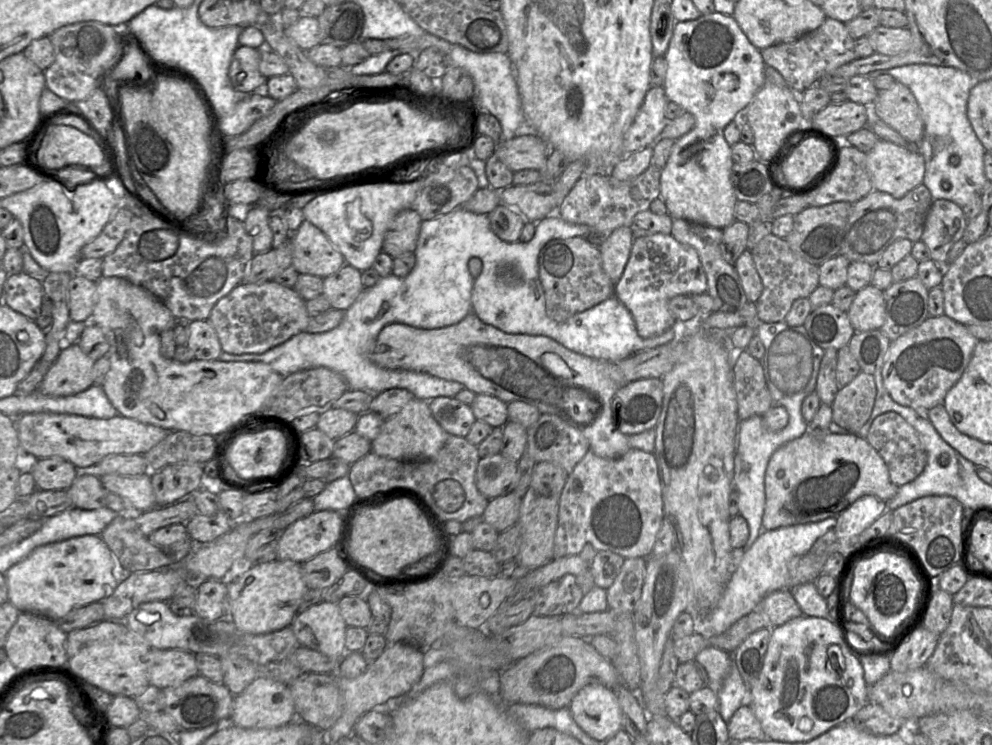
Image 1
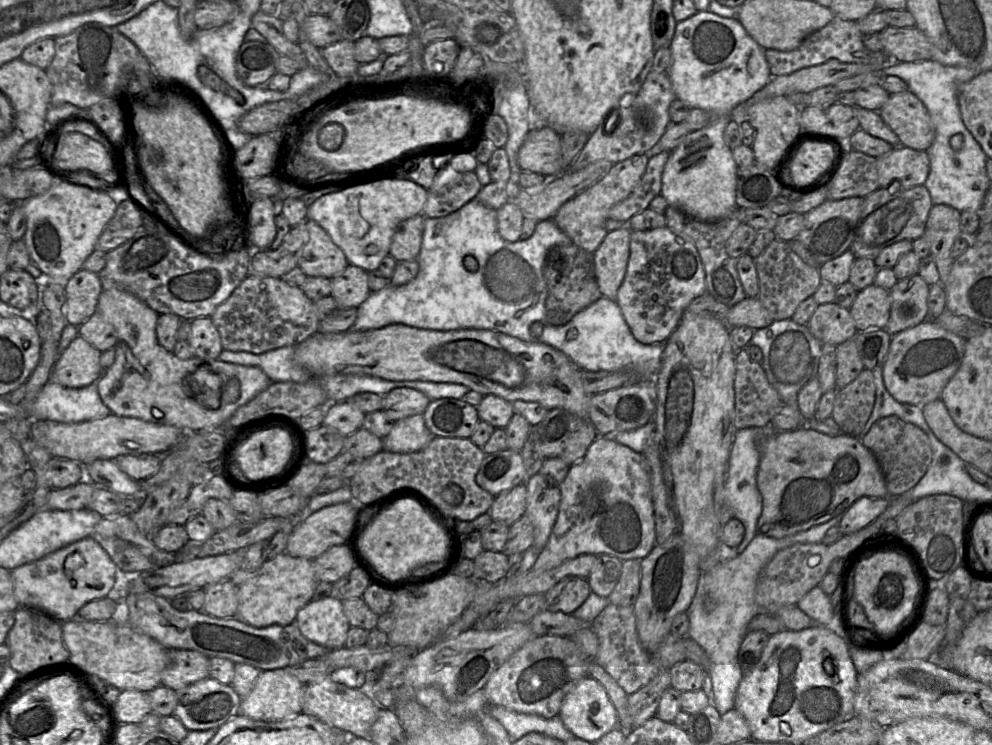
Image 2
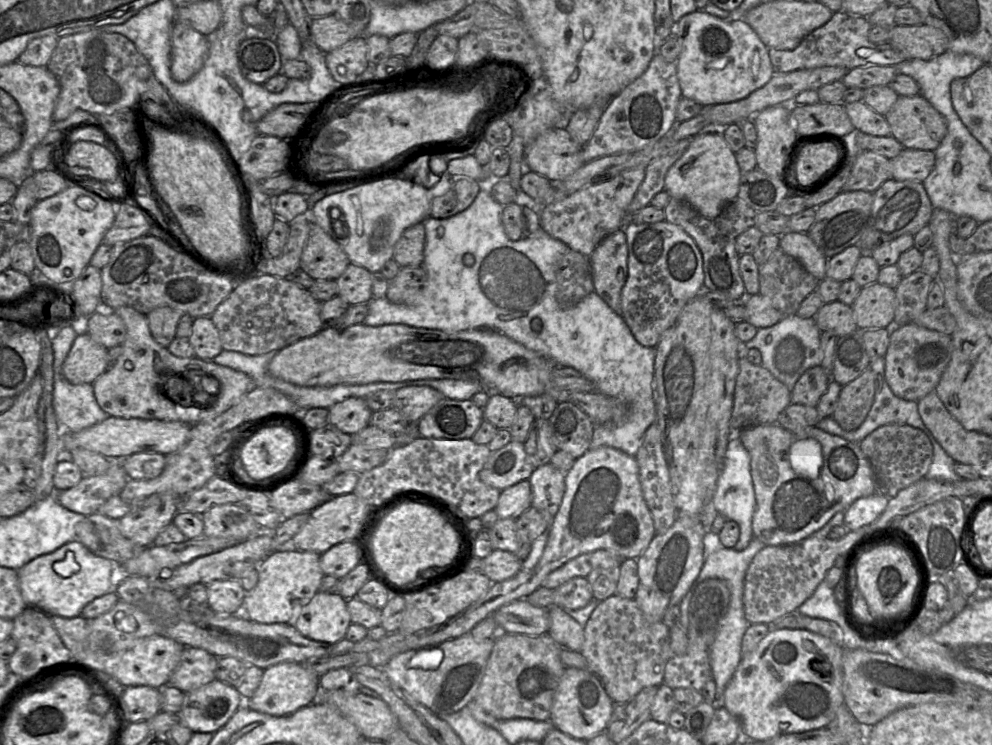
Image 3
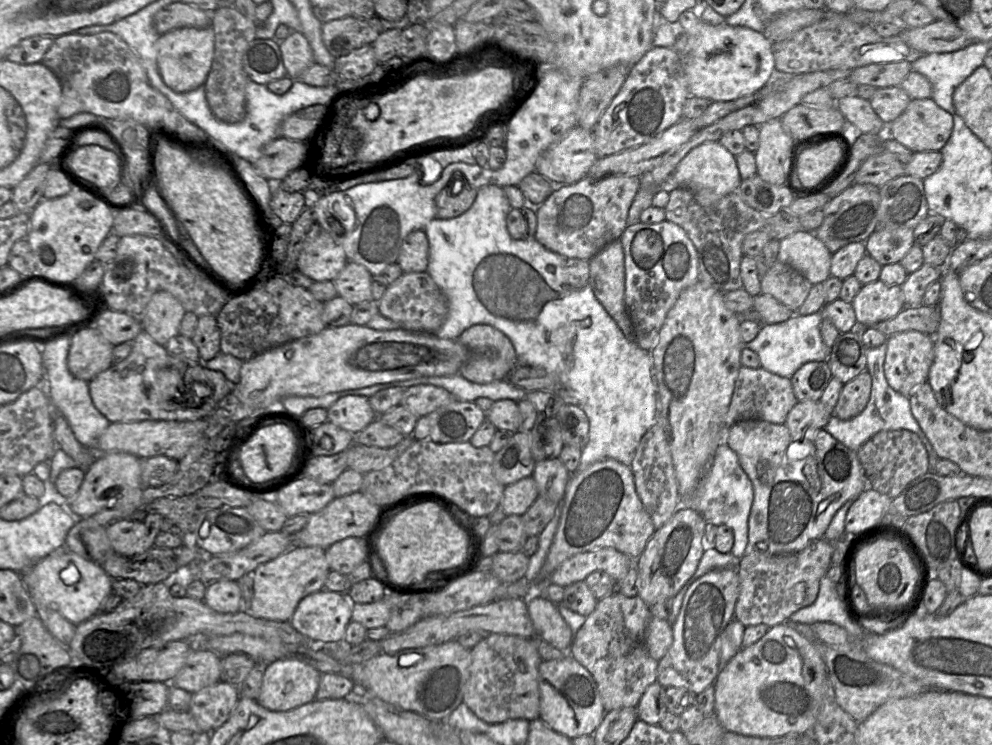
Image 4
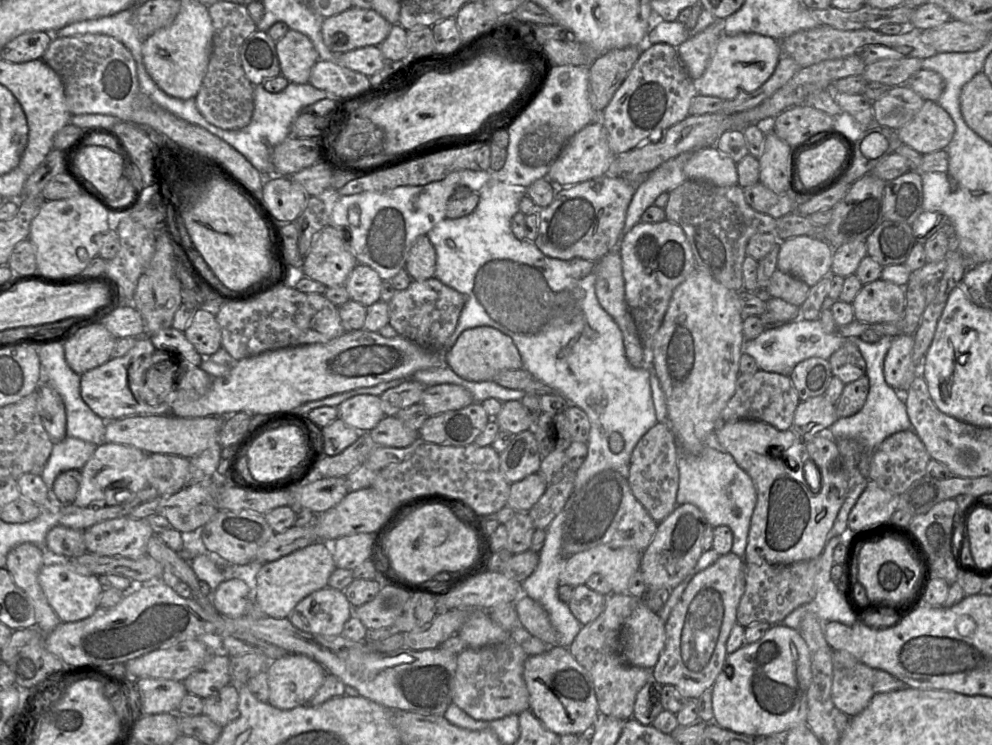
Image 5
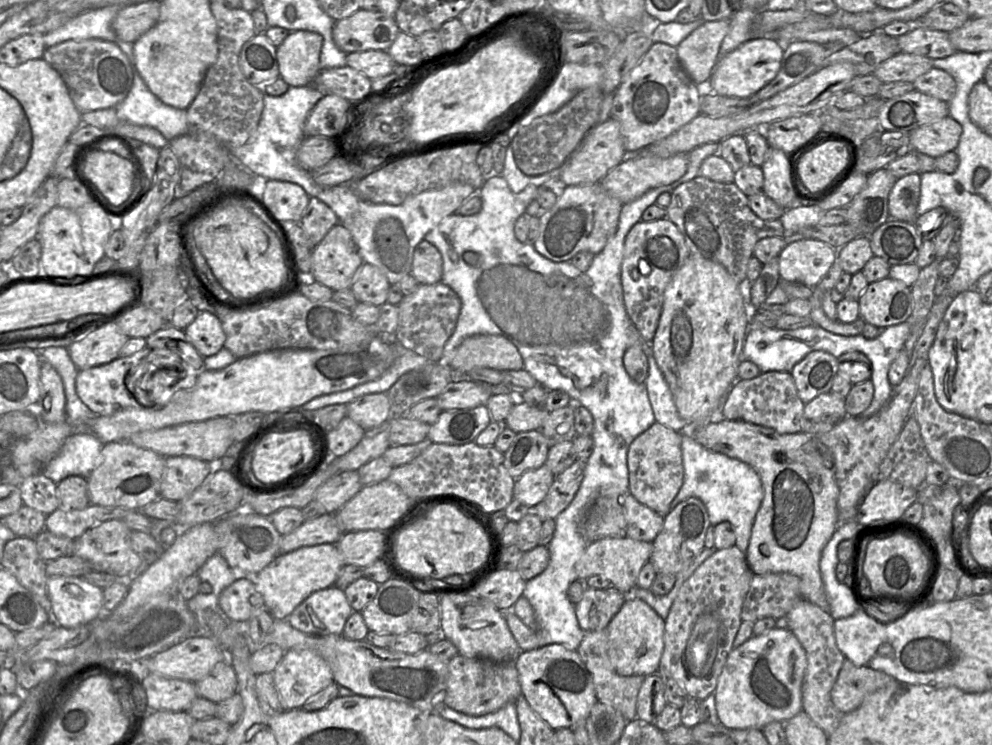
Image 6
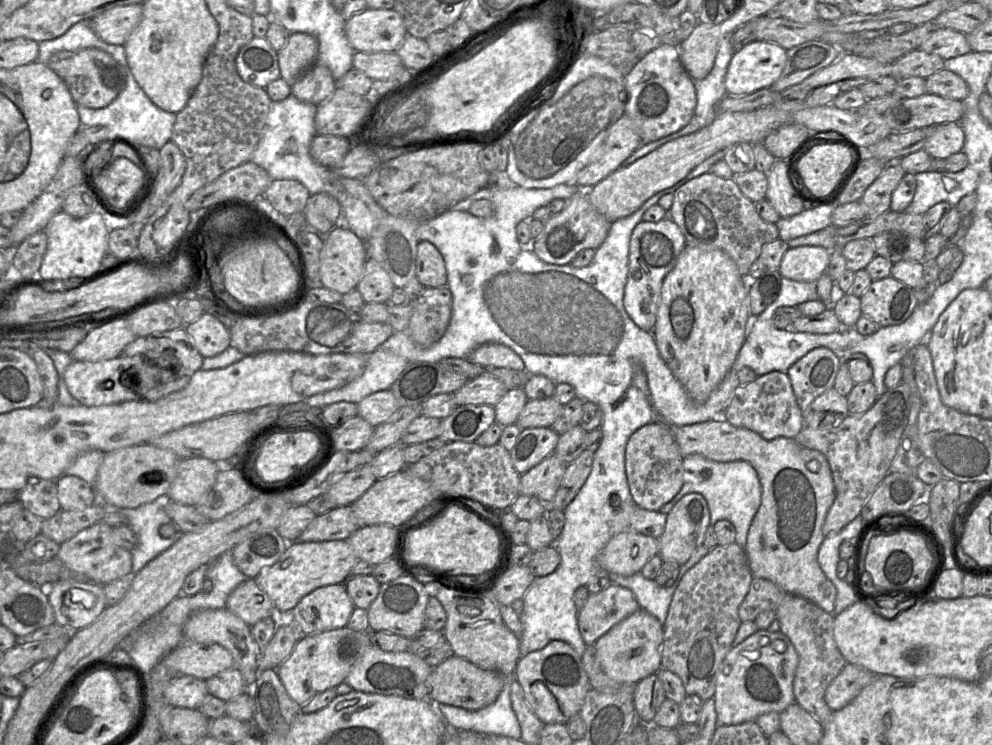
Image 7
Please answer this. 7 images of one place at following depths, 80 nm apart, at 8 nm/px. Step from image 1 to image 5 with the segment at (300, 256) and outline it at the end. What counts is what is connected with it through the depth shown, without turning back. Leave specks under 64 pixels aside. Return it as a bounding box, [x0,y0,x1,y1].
[302,225,358,287]

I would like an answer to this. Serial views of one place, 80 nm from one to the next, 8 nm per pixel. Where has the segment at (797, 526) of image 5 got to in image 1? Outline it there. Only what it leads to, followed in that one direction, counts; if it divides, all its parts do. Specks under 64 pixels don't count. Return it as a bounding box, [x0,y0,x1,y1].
[762,429,899,530]

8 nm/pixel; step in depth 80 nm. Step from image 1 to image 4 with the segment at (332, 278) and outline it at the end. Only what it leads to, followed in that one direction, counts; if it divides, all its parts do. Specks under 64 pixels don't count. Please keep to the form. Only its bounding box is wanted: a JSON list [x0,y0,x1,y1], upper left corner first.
[333,262,373,306]

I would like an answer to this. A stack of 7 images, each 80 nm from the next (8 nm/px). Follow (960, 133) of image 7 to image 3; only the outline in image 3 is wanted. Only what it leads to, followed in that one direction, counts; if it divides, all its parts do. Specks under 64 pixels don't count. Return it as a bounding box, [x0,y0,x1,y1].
[885,96,947,151]

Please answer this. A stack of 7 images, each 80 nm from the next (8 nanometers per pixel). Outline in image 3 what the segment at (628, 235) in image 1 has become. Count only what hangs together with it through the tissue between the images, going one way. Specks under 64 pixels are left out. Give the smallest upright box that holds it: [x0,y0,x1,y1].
[589,229,628,315]

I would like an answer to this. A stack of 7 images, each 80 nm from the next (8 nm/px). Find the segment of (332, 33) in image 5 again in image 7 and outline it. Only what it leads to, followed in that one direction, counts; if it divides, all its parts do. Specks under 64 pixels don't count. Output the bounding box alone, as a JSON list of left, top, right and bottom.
[345,9,408,52]

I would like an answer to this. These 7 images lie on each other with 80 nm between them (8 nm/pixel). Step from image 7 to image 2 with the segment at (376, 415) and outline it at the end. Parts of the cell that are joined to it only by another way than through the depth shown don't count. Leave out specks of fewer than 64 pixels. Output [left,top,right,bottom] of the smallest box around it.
[323,401,365,437]

